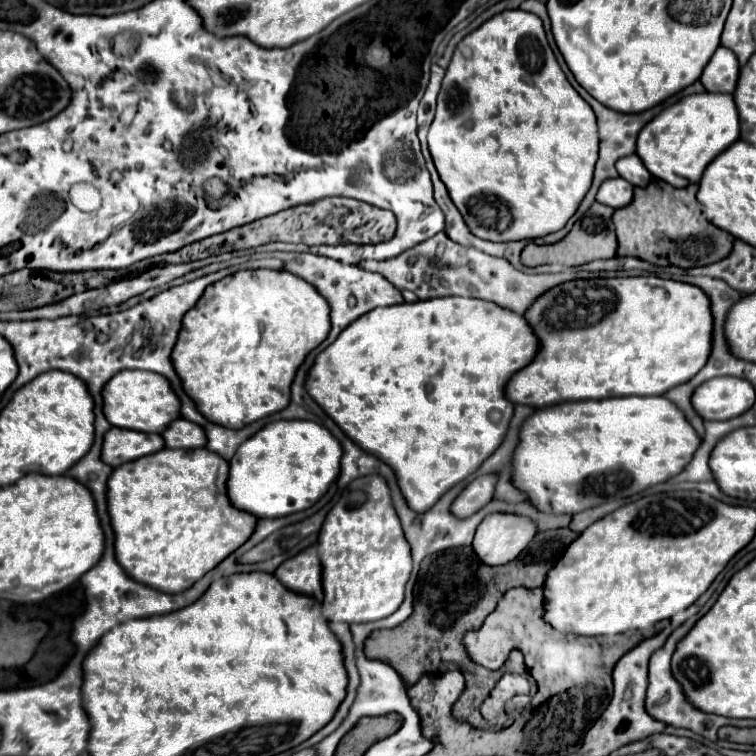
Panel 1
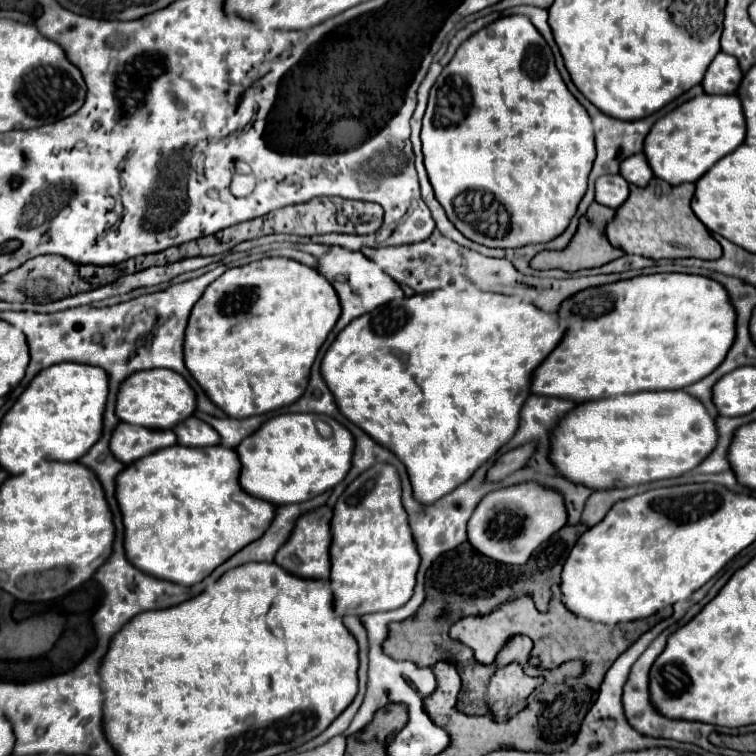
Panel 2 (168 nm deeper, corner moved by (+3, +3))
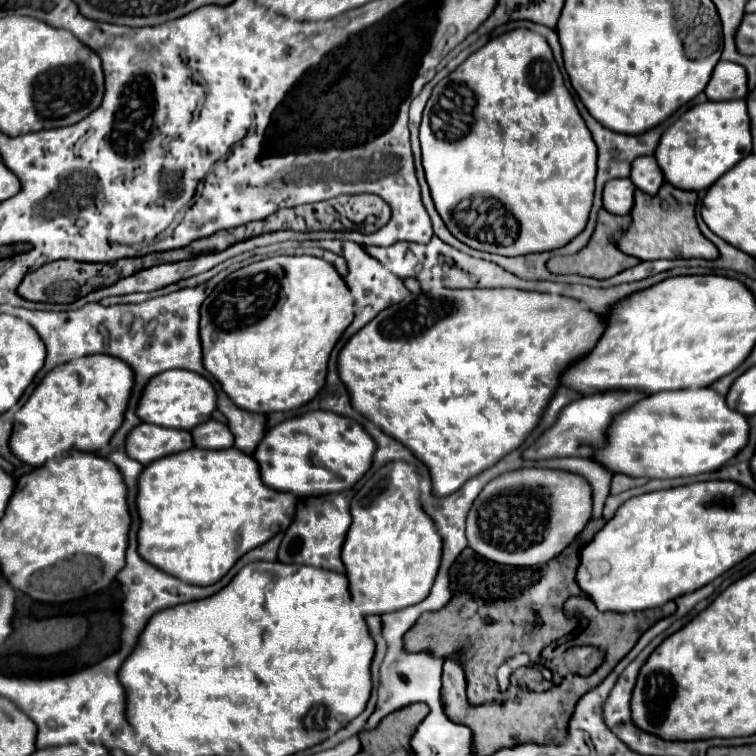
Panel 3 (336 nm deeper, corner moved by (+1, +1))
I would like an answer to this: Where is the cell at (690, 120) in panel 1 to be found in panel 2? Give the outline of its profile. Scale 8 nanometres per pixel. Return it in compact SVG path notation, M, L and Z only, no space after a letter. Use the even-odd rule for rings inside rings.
M701 94L689 102L683 102L679 108L655 122L645 138L645 156L657 178L671 184L697 182L715 162L739 148L743 140L745 116L739 96Z

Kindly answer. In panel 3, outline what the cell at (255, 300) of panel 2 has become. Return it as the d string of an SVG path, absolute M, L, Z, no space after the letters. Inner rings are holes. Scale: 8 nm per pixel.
M275 256L275 258L267 258L267 260L249 264L245 268L235 270L233 274L229 274L221 284L215 286L215 290L203 302L203 306L201 306L201 328L199 328L201 346L203 346L203 368L221 384L223 392L241 410L259 412L259 414L295 410L295 408L307 404L309 400L313 400L317 396L317 392L321 390L321 386L325 384L329 354L331 354L335 342L339 340L339 336L343 334L343 330L351 324L351 320L353 320L353 296L351 296L349 288L345 286L343 278L337 274L337 270L329 262L315 258L315 256Z

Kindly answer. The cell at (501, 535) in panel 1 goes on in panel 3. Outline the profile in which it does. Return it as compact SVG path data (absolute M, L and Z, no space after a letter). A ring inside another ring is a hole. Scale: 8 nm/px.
M521 468L493 478L467 516L469 546L487 560L537 566L567 548L591 518L591 486L585 478L545 468Z

